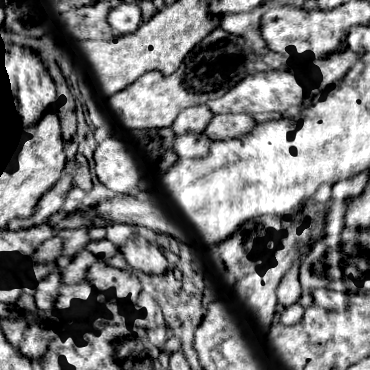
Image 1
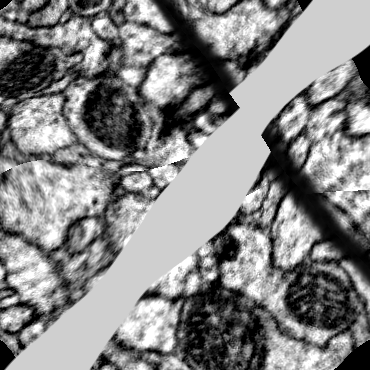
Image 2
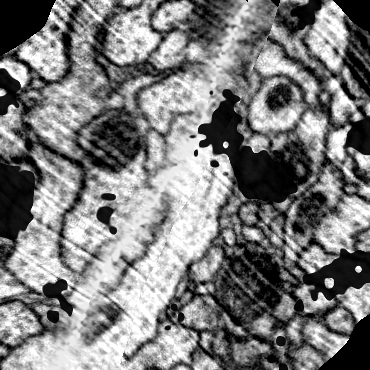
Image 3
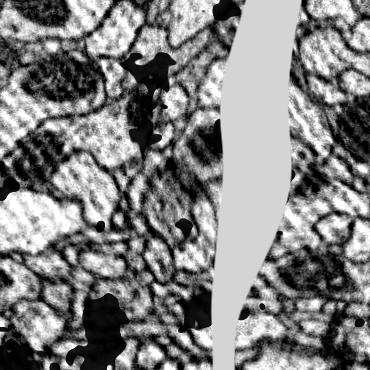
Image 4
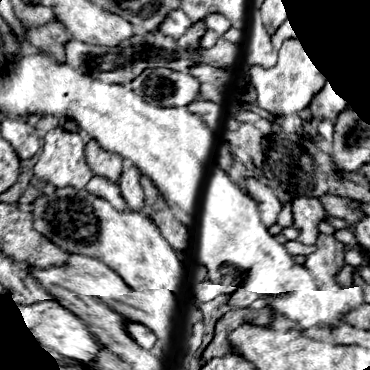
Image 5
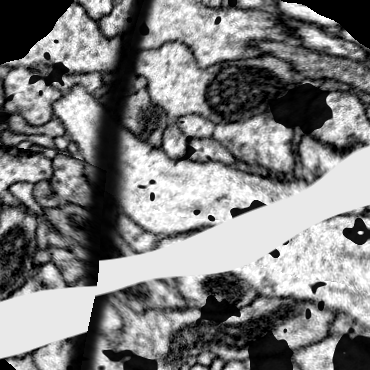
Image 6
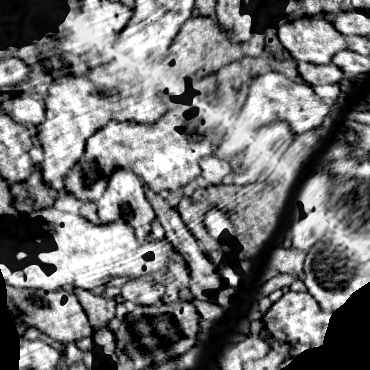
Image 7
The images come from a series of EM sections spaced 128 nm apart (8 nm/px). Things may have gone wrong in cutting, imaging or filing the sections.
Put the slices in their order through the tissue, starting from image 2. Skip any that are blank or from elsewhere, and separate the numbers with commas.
2, 4, 7, 3, 5, 6, 1

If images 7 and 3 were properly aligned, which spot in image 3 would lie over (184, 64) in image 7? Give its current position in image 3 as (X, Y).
(66, 138)

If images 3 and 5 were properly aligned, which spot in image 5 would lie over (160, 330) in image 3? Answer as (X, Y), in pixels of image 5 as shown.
(314, 259)

